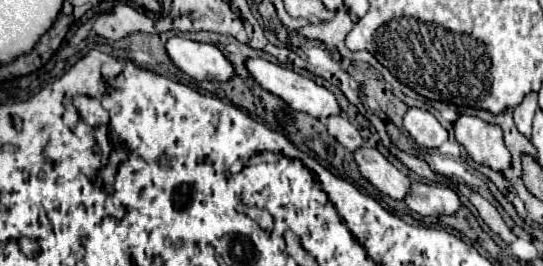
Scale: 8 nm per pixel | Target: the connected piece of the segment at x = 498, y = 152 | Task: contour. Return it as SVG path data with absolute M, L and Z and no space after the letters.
M460 115L454 123L456 141L466 147L468 155L496 171L510 167L510 151L504 145L500 125L490 125L476 115Z

